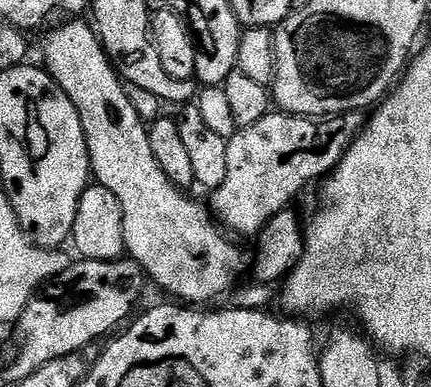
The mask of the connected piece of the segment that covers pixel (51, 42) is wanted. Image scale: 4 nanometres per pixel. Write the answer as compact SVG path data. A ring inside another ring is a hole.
M72 20L69 26L62 28L63 26L57 27L56 32L49 34L48 39L44 42L44 58L46 63L46 69L56 83L62 88L62 92L66 92L66 96L70 96L70 104L74 104L74 108L78 108L78 120L82 120L82 132L86 136L86 144L88 145L88 161L90 163L91 173L94 175L95 181L101 186L110 188L110 192L114 192L114 196L118 196L118 204L122 204L122 228L124 229L124 249L127 257L131 261L136 262L141 271L149 279L153 278L162 289L168 294L173 294L173 299L179 300L184 304L191 304L193 307L200 308L205 304L212 304L219 294L222 296L228 296L238 286L241 281L240 274L247 275L250 270L250 254L243 250L239 246L235 237L229 236L226 233L225 227L221 226L216 221L211 209L207 205L204 206L200 202L195 202L194 199L188 198L189 196L185 191L179 190L172 183L171 180L166 176L166 172L162 172L162 168L158 164L158 160L154 160L154 152L150 152L150 140L148 139L148 126L146 125L145 119L138 116L138 112L134 108L134 104L130 100L128 95L128 86L122 81L117 67L114 65L108 53L104 51L104 46L100 42L100 36L96 33L95 29L91 25L88 26L84 20Z

